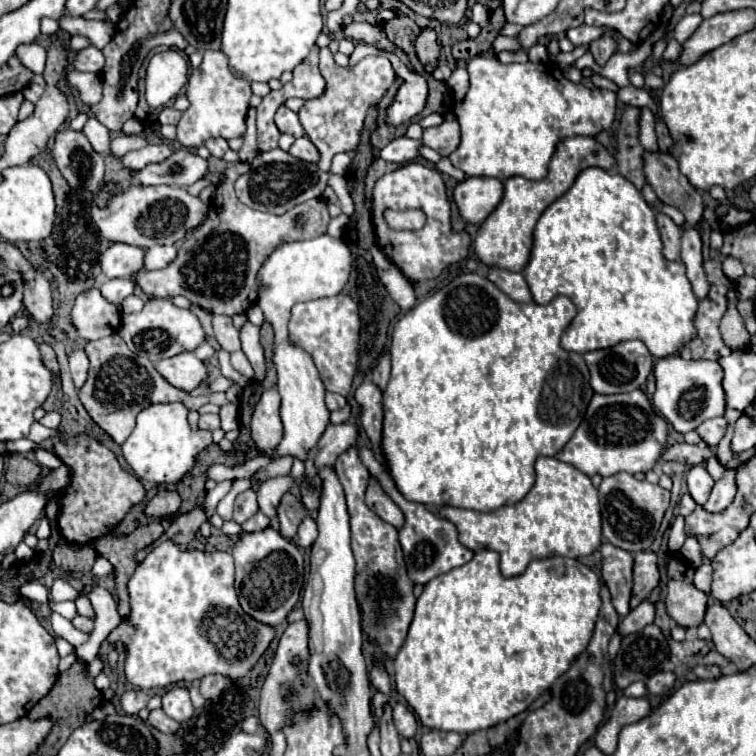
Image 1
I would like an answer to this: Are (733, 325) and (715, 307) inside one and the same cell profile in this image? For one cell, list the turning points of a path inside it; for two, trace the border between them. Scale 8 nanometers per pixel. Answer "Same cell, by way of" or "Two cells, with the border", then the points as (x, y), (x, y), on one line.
Two cells, with the border (732, 350), (726, 346), (722, 338), (720, 322), (728, 311), (728, 292), (733, 289)

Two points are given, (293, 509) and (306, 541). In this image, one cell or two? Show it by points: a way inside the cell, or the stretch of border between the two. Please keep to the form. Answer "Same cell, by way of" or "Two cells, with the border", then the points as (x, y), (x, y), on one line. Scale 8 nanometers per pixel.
Two cells, with the border (291, 540), (295, 536), (295, 533), (297, 533), (299, 525), (303, 522), (303, 519), (305, 519), (305, 517), (310, 514)

